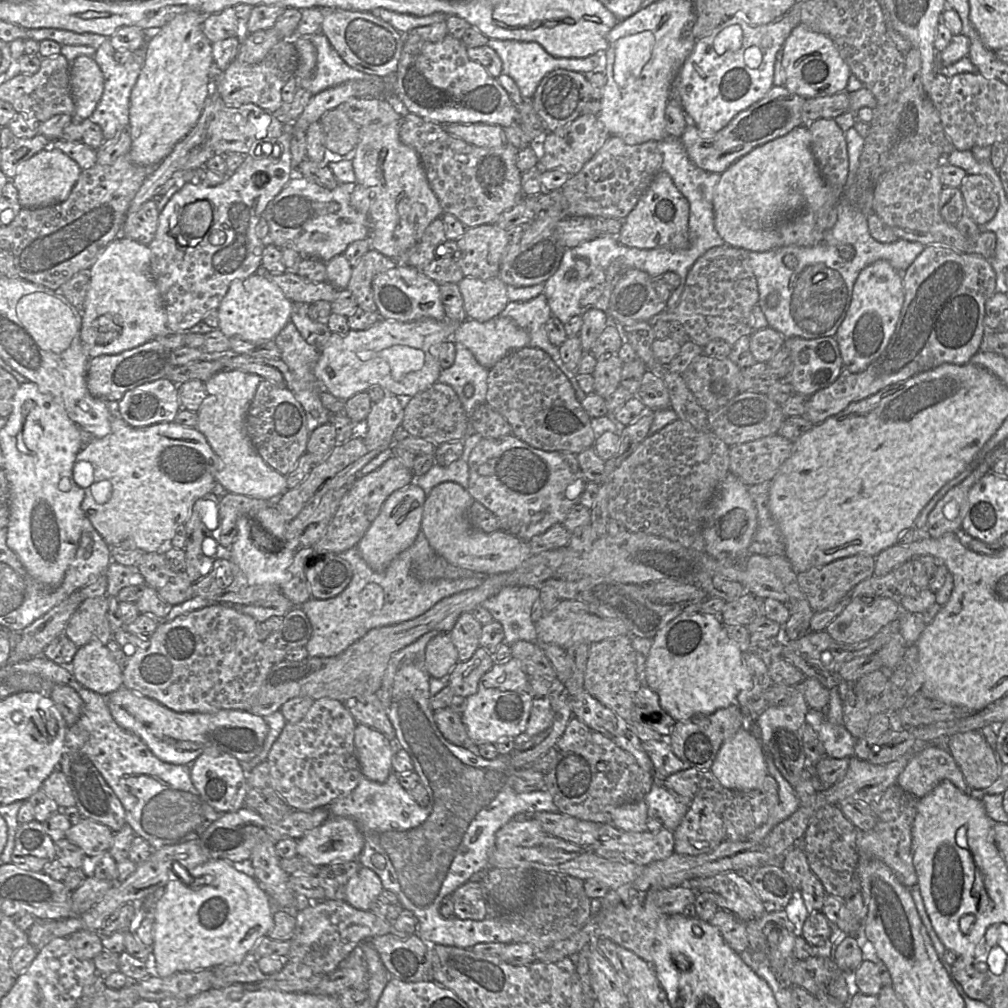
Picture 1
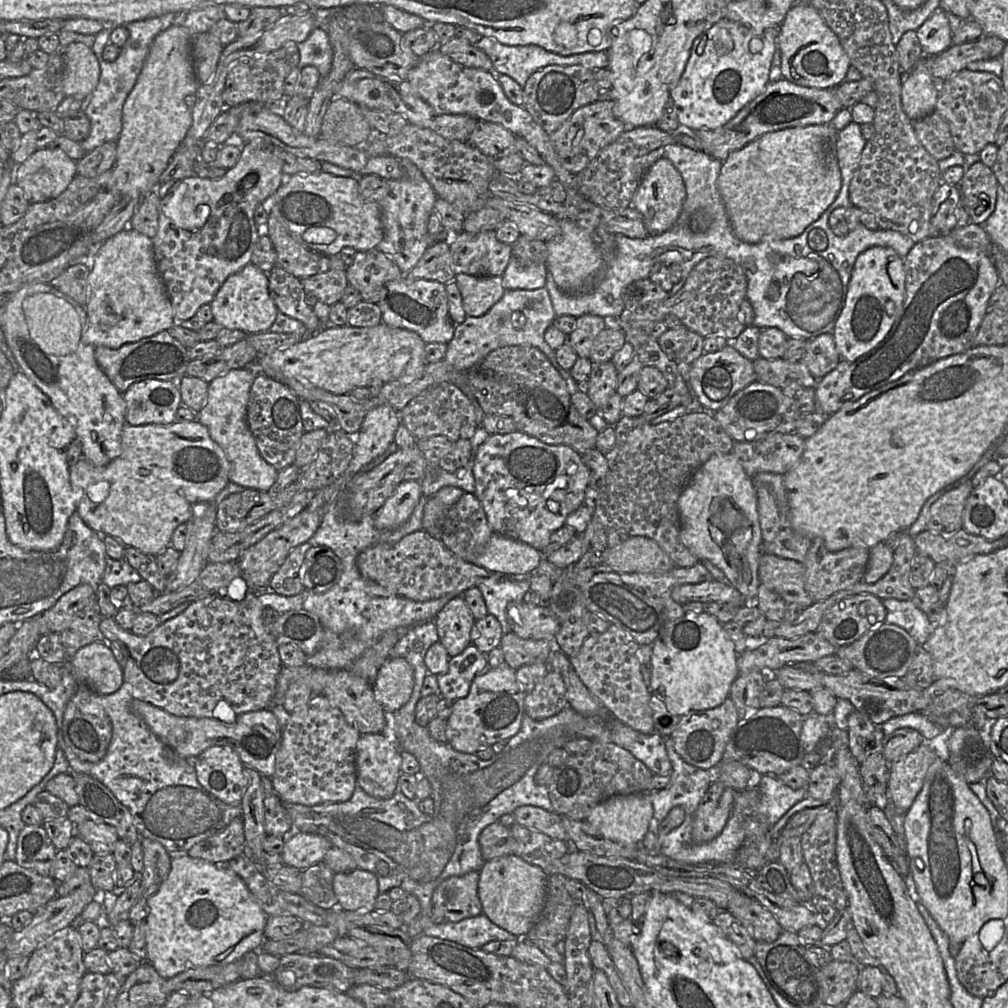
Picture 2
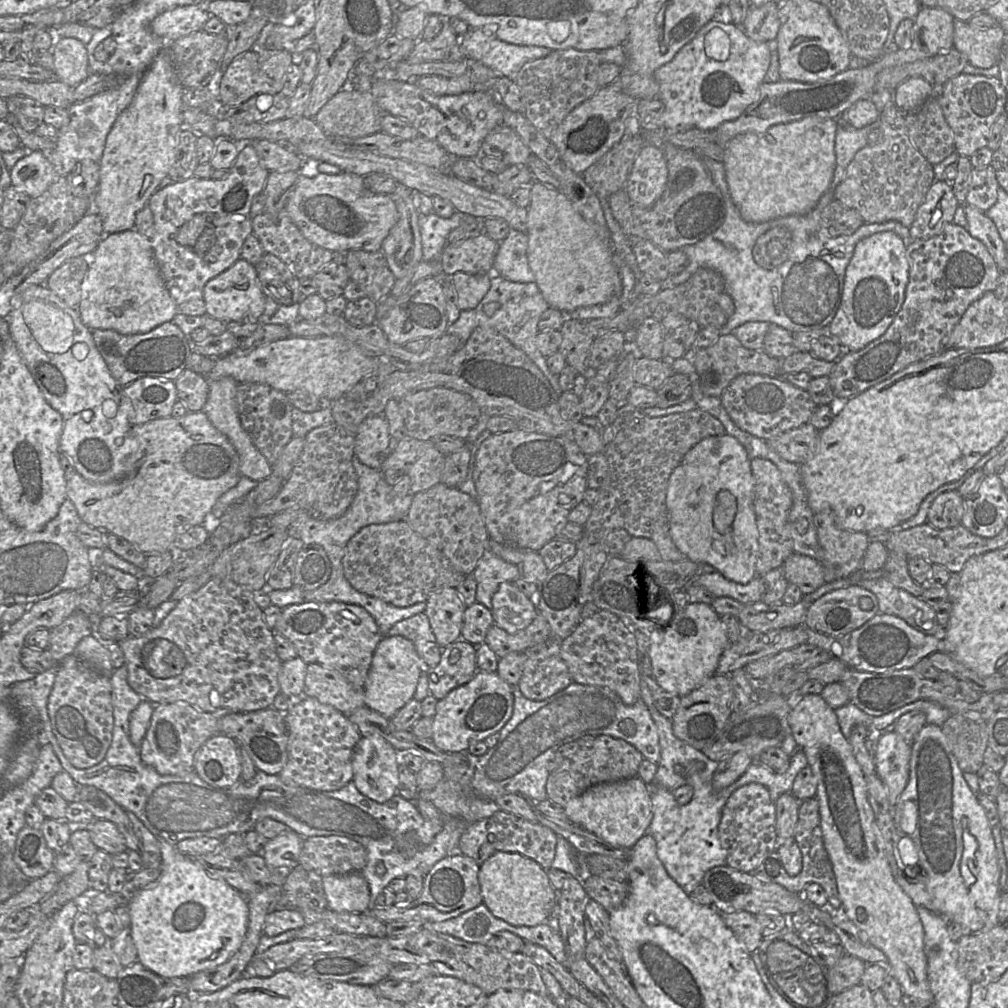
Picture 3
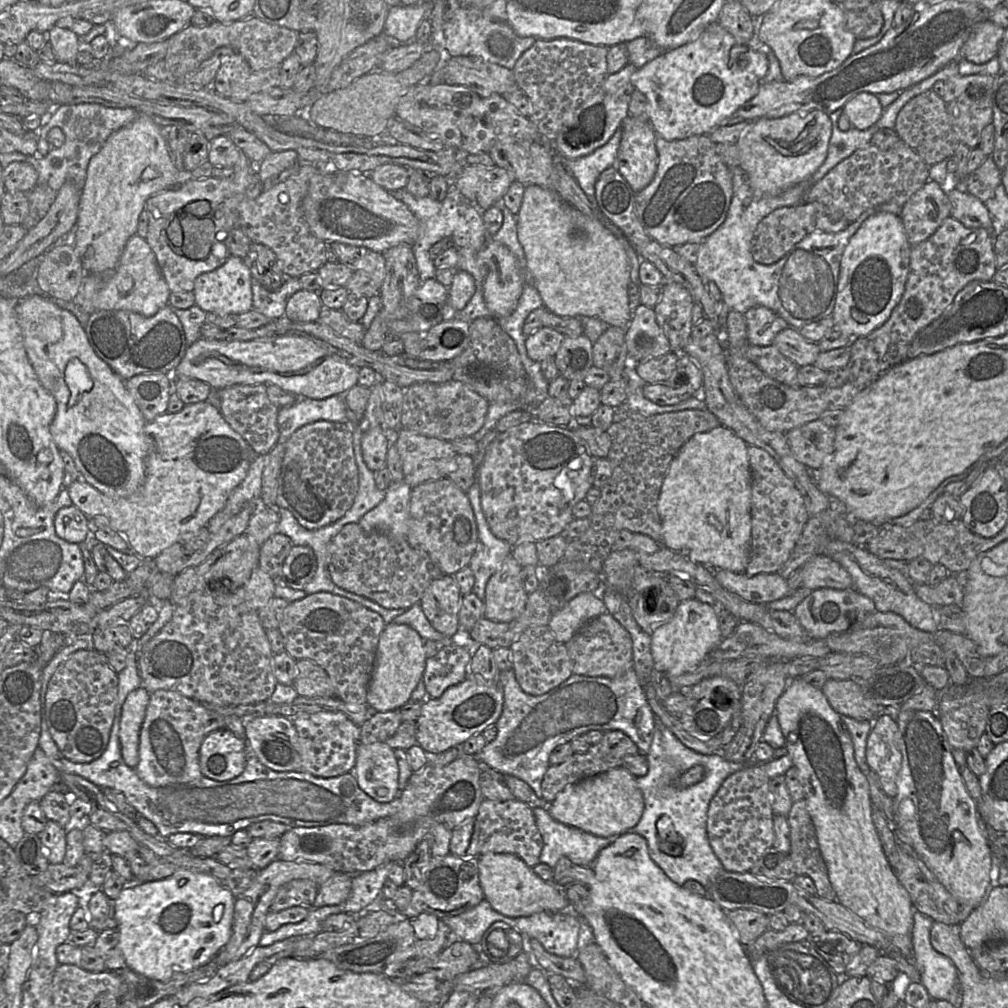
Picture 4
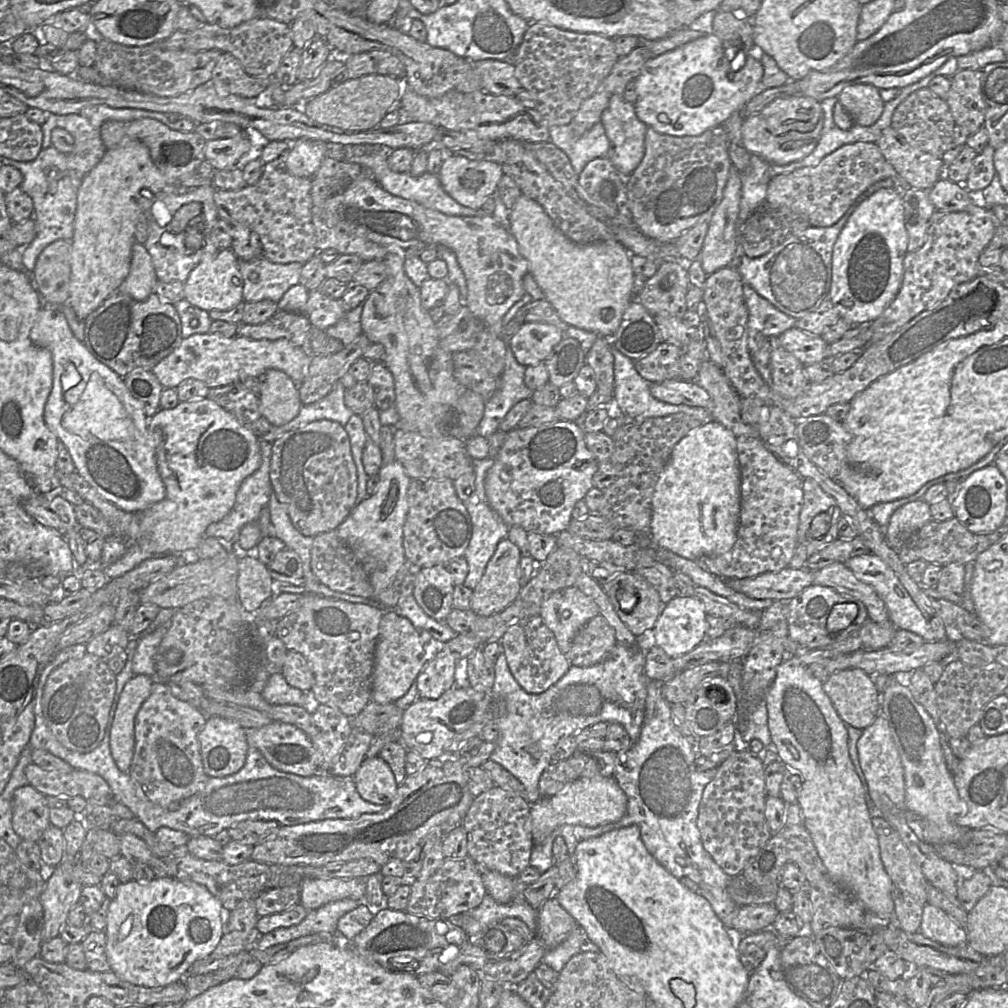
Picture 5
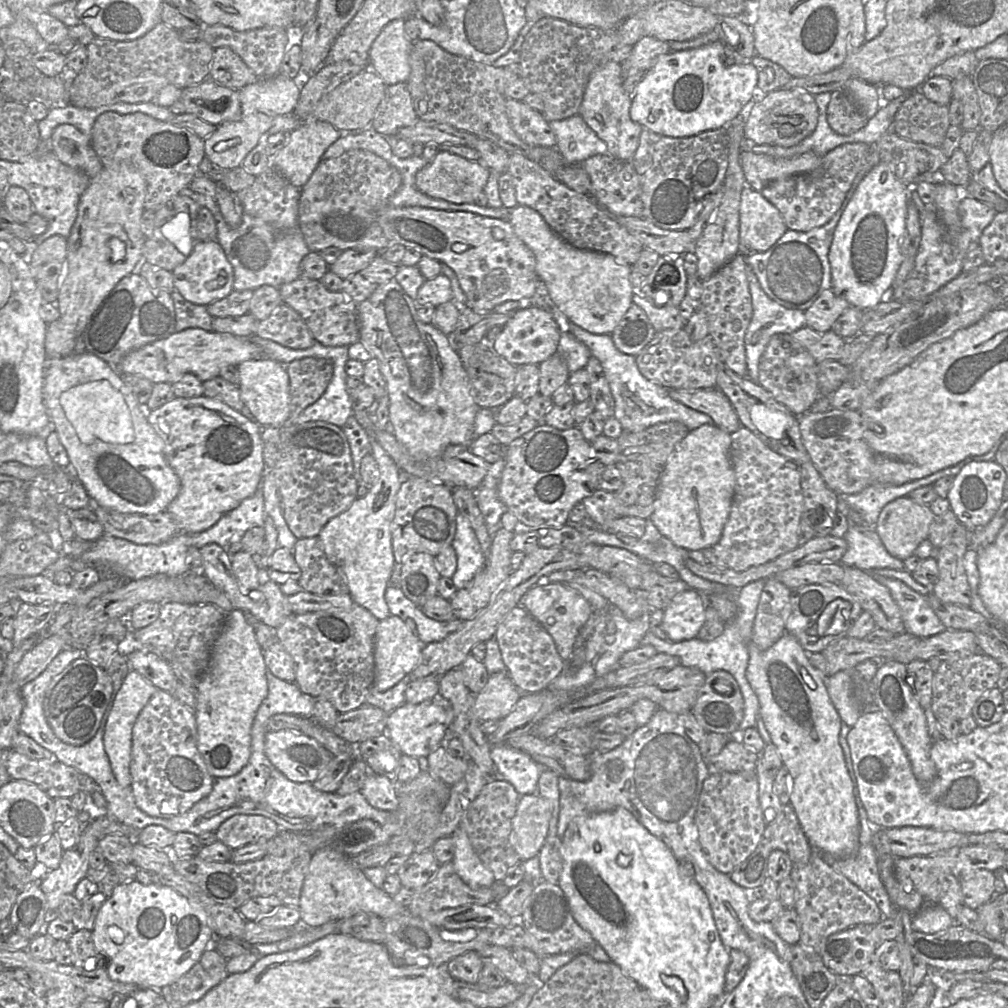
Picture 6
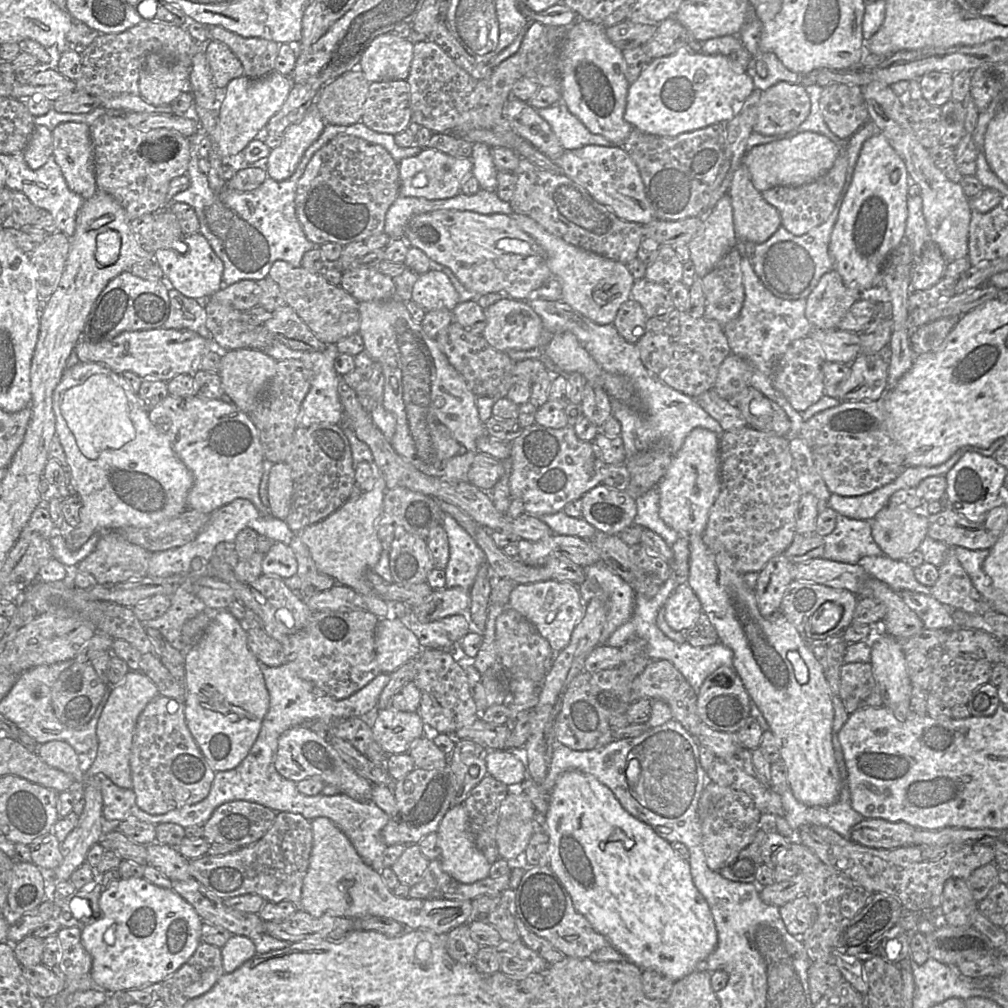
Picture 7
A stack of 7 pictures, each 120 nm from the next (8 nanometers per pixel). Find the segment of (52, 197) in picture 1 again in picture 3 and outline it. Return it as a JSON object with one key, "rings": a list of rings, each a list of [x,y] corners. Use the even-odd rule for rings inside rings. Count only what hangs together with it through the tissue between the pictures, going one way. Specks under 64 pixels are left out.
{"rings":[[[40,150],[28,152],[10,169],[11,186],[30,198],[42,195],[59,177],[54,165]]]}

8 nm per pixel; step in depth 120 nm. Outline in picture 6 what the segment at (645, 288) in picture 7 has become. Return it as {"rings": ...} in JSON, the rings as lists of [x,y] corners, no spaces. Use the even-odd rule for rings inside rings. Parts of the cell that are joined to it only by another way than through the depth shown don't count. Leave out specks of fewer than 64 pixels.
{"rings":[[[638,291],[634,292],[632,301],[645,312],[656,332],[666,329],[684,329],[687,323],[678,308],[673,305],[657,306],[653,300]]]}

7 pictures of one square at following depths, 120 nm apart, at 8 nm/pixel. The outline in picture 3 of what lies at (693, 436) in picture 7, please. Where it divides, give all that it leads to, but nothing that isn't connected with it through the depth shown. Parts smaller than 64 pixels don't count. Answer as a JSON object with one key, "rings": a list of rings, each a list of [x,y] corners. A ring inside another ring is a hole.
{"rings":[[[723,434],[702,439],[671,473],[666,492],[669,531],[675,546],[697,564],[709,564],[726,579],[746,584],[756,576],[758,528],[754,512],[755,480],[743,445]]]}

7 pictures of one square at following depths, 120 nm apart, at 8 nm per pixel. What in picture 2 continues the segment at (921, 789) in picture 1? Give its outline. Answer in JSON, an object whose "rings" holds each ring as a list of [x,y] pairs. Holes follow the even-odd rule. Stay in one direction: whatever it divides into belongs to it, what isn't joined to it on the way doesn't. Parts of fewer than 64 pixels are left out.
{"rings":[[[924,741],[902,759],[889,763],[888,800],[899,809],[908,810],[920,792],[931,764],[939,758]]]}

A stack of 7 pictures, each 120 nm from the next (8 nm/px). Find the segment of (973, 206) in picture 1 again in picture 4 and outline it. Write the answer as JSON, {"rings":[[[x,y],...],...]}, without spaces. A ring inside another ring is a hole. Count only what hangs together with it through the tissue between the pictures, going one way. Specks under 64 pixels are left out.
{"rings":[[[987,156],[983,163],[965,179],[965,190],[985,203],[994,196],[995,188],[1000,184],[1001,171],[992,156]]]}

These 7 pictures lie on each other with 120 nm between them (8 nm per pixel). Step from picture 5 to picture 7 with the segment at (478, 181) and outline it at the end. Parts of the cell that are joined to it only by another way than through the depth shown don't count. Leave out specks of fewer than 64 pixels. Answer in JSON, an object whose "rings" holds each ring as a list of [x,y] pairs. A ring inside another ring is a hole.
{"rings":[[[424,148],[418,155],[403,159],[398,163],[400,192],[402,196],[423,197],[428,200],[448,199],[461,193],[461,185],[468,174],[472,173],[469,158],[450,156],[433,148]]]}

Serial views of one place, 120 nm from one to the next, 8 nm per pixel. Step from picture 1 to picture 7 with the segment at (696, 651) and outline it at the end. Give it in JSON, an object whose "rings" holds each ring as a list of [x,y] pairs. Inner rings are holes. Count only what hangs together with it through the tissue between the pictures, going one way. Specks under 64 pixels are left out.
{"rings":[[[687,582],[680,583],[666,601],[665,619],[675,631],[687,631],[702,613],[700,600]]]}

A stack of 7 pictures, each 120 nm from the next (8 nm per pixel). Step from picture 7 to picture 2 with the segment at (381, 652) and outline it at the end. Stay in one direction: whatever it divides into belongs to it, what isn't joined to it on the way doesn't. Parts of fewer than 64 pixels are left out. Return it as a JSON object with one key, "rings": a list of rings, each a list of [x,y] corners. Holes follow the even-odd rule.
{"rings":[[[388,658],[372,684],[376,701],[388,715],[408,702],[413,687],[413,669],[404,658]]]}

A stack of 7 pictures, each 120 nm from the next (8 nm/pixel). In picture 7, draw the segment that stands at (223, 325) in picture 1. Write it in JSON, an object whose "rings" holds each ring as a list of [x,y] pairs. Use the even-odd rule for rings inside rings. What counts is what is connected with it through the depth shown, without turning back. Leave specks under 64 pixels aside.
{"rings":[[[200,232],[185,235],[184,242],[188,245],[186,254],[180,254],[173,249],[159,249],[153,254],[154,260],[161,267],[169,287],[188,298],[207,300],[222,288],[223,262]]]}

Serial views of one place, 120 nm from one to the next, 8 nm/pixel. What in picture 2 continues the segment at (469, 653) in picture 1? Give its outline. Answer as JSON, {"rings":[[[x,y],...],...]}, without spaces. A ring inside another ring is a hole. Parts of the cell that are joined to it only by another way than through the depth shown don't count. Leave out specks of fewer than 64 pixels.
{"rings":[[[462,596],[452,597],[434,619],[439,641],[450,657],[472,644],[475,619]]]}

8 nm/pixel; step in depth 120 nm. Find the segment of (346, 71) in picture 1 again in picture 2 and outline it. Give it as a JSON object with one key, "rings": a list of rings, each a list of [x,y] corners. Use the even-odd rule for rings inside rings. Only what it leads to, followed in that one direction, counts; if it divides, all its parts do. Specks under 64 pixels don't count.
{"rings":[[[315,27],[309,36],[301,43],[296,43],[299,49],[298,68],[314,66],[321,77],[326,76],[332,66],[333,49],[325,27]]]}

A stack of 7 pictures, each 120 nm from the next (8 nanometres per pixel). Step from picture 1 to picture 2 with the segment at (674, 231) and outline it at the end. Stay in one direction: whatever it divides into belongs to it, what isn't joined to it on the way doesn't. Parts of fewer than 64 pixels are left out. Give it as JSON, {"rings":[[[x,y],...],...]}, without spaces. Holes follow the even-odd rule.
{"rings":[[[666,157],[658,159],[645,173],[630,206],[635,208],[643,218],[648,235],[658,235],[670,230],[676,223],[686,198],[686,189],[683,179]]]}

